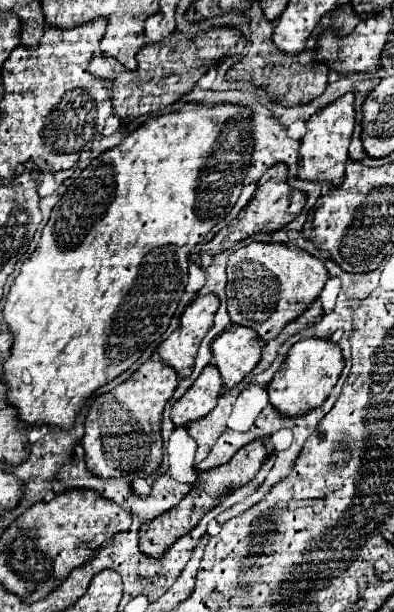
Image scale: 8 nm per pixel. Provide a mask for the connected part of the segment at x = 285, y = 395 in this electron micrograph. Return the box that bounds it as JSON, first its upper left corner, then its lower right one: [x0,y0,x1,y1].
[268,339,344,415]

